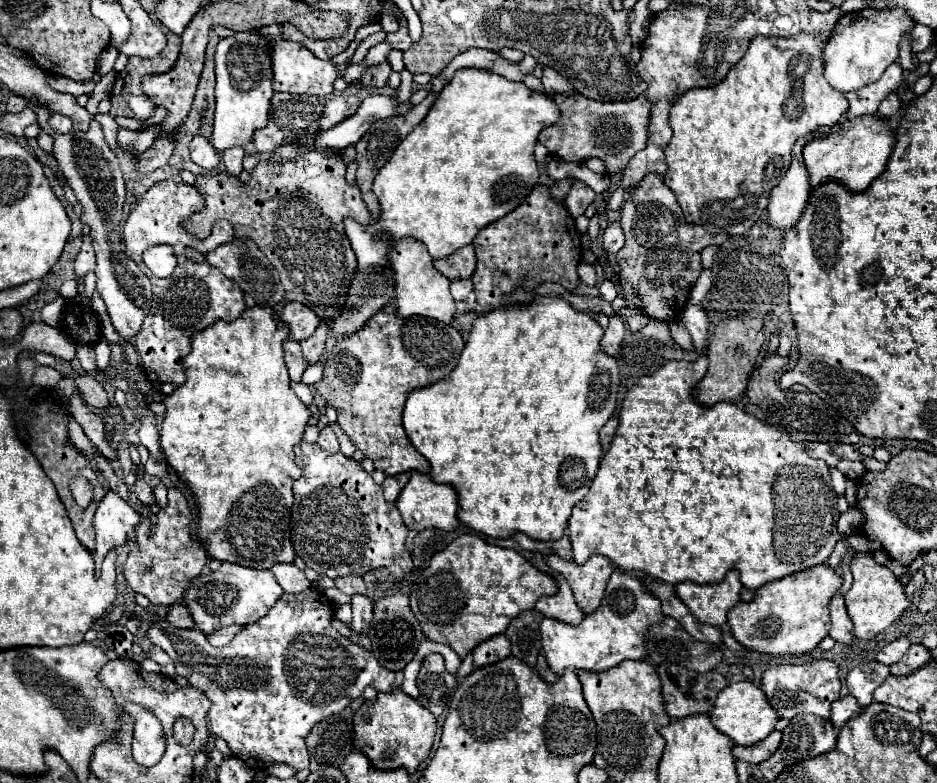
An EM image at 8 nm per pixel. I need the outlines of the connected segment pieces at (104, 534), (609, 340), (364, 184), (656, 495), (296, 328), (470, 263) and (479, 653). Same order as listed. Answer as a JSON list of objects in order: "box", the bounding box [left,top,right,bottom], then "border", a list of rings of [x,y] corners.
[{"box":[94,490,142,572],"border":[[[108,490],[104,500],[98,504],[96,516],[94,516],[94,528],[96,528],[96,572],[100,570],[102,560],[106,554],[134,538],[134,528],[142,522],[142,516],[124,502],[116,492]]]},{"box":[600,316,626,358],"border":[[[612,316],[610,318],[610,324],[600,340],[600,350],[612,358],[618,356],[618,350],[620,350],[620,344],[624,340],[624,332],[626,332],[626,324],[620,316]]]},{"box":[356,118,424,220],"border":[[[392,118],[376,124],[374,130],[368,130],[366,136],[356,144],[356,184],[362,192],[362,198],[368,204],[368,210],[374,220],[380,218],[380,204],[372,194],[372,182],[378,170],[390,160],[396,146],[406,138],[406,134],[424,118]]]},{"box":[568,306,844,590],"border":[[[692,306],[690,310],[682,310],[680,320],[688,328],[688,332],[694,334],[694,346],[700,352],[700,360],[694,362],[684,360],[668,362],[666,366],[658,368],[654,374],[642,376],[640,384],[632,386],[630,392],[626,394],[626,398],[622,402],[622,408],[620,408],[620,426],[616,430],[614,438],[612,438],[610,450],[604,454],[604,458],[600,462],[598,474],[590,484],[590,492],[588,492],[586,500],[580,502],[572,510],[572,516],[570,516],[570,522],[568,522],[568,538],[572,542],[574,562],[576,564],[584,564],[592,554],[602,554],[620,572],[648,572],[650,576],[656,576],[658,580],[664,580],[664,582],[668,582],[672,586],[680,584],[682,580],[692,580],[696,584],[720,582],[726,576],[728,570],[736,568],[740,572],[740,582],[748,590],[756,590],[756,588],[764,586],[766,582],[772,582],[772,580],[784,578],[788,574],[794,574],[794,572],[800,572],[800,570],[806,570],[810,566],[826,562],[830,558],[836,542],[844,538],[836,530],[836,522],[840,518],[840,512],[836,510],[838,496],[832,492],[830,474],[828,474],[826,462],[810,458],[804,444],[794,442],[788,434],[784,434],[784,432],[776,430],[774,426],[768,426],[762,420],[746,414],[744,410],[740,410],[732,402],[720,402],[720,404],[710,406],[710,408],[698,404],[694,400],[694,396],[692,396],[692,390],[704,378],[706,368],[708,368],[708,358],[706,352],[704,352],[706,332],[708,332],[708,316],[700,306]]]},{"box":[282,302,320,342],"border":[[[292,302],[292,304],[286,304],[284,310],[282,310],[282,320],[288,324],[290,328],[290,336],[300,342],[300,340],[306,340],[308,336],[314,334],[314,330],[320,326],[320,318],[310,310],[310,308],[304,308],[302,304],[298,302]]]},{"box":[434,244,476,280],"border":[[[470,244],[468,248],[460,248],[460,252],[454,252],[452,256],[448,256],[444,260],[434,260],[434,268],[448,280],[470,278],[476,270],[474,246]]]},{"box":[472,634,510,668],"border":[[[504,634],[494,636],[492,640],[486,640],[484,644],[478,644],[474,648],[472,656],[474,656],[474,666],[476,668],[494,664],[494,662],[498,662],[502,658],[508,658],[510,656],[510,652],[508,652],[508,638]]]}]

